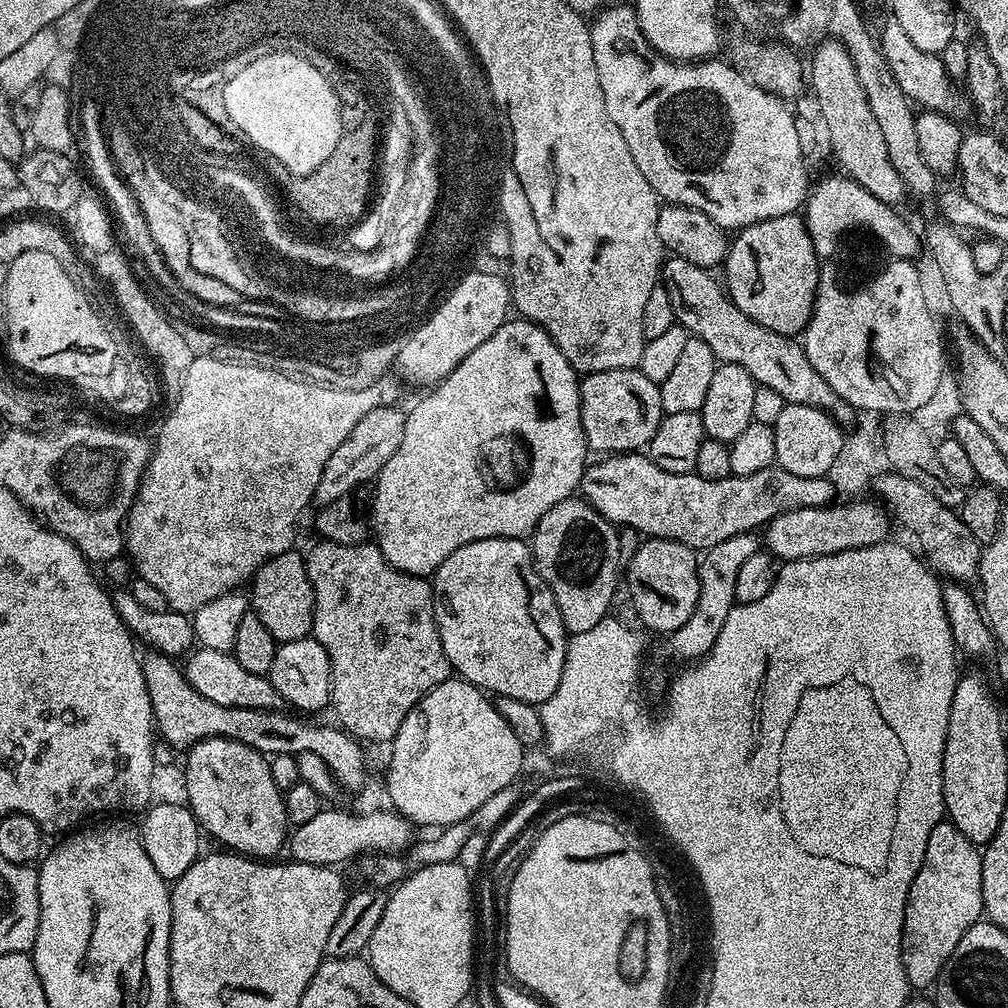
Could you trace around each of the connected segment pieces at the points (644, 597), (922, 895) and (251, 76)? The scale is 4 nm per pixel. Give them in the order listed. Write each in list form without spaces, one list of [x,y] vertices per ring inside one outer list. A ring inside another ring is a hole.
[[[655,538],[645,539],[644,544],[640,544],[636,548],[636,553],[632,556],[632,561],[627,561],[626,564],[626,572],[628,568],[628,592],[632,595],[632,608],[636,611],[636,616],[641,620],[642,623],[645,624],[646,627],[649,628],[652,632],[664,632],[663,634],[671,634],[676,632],[683,626],[684,623],[688,621],[690,618],[690,614],[694,614],[694,610],[696,609],[696,603],[698,602],[698,598],[700,597],[700,587],[698,586],[698,574],[696,573],[698,567],[698,556],[693,549],[688,548],[682,542],[674,542],[673,540],[658,540]]]
[[[942,822],[930,830],[930,842],[926,842],[926,858],[922,858],[922,866],[906,898],[906,914],[902,926],[902,966],[906,970],[909,989],[931,989],[942,974],[950,954],[954,954],[954,946],[962,942],[962,934],[966,934],[970,926],[981,923],[985,915],[981,855],[981,849],[970,843],[953,824]]]
[[[276,51],[260,54],[257,60],[250,61],[229,78],[228,85],[222,88],[222,99],[226,102],[226,114],[230,114],[236,132],[244,135],[254,147],[261,148],[265,157],[278,158],[292,176],[306,176],[318,170],[322,162],[333,154],[342,135],[342,105],[330,80],[294,53]]]

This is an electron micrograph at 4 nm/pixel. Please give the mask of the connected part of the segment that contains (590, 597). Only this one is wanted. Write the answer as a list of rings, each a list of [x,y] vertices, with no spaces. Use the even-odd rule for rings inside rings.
[[[583,498],[558,502],[558,506],[538,522],[530,537],[532,558],[554,594],[565,632],[591,630],[609,615],[611,608],[608,607],[616,596],[616,571],[622,568],[619,534],[614,525],[599,516]]]

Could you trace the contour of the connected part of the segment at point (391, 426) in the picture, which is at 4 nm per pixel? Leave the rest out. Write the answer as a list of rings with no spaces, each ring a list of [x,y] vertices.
[[[381,406],[370,410],[358,421],[358,426],[350,430],[346,442],[330,454],[330,462],[326,462],[326,470],[322,470],[322,478],[318,478],[318,486],[314,497],[317,505],[323,506],[342,498],[347,492],[375,481],[376,475],[394,458],[394,450],[398,450],[398,442],[402,442],[404,429],[403,411],[399,412],[396,406]]]

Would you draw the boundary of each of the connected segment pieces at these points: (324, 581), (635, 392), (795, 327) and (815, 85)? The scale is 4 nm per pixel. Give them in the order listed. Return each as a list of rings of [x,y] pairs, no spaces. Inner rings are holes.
[[[321,539],[320,544],[312,548],[312,553],[307,553],[306,563],[308,566],[308,577],[312,583],[312,588],[316,591],[316,609],[312,619],[311,635],[326,650],[330,658],[330,670],[332,671],[332,699],[330,701],[331,711],[336,711],[339,727],[348,735],[356,737],[361,742],[369,740],[372,744],[387,745],[398,734],[406,714],[418,703],[424,695],[434,686],[441,684],[443,680],[449,679],[453,675],[454,669],[449,664],[444,647],[440,641],[440,635],[436,629],[436,615],[432,605],[432,585],[425,577],[411,576],[402,570],[398,570],[391,562],[380,553],[380,549],[375,543],[365,542],[363,544],[339,544],[333,540]]]
[[[639,367],[589,372],[580,380],[580,417],[584,440],[596,454],[619,454],[647,449],[654,430],[664,421],[660,385],[650,382]]]
[[[791,212],[739,229],[728,245],[722,280],[728,298],[742,310],[742,314],[746,314],[746,318],[754,318],[754,322],[766,326],[766,330],[796,338],[812,317],[820,285],[821,263],[803,215]]]
[[[825,38],[811,49],[812,68],[810,64],[810,92],[816,95],[816,104],[820,107],[820,116],[824,119],[824,128],[828,131],[828,144],[841,164],[843,175],[861,184],[874,198],[893,206],[900,206],[906,197],[906,189],[898,170],[894,170],[894,162],[890,162],[890,154],[886,154],[886,141],[882,139],[882,130],[878,126],[878,118],[874,118],[874,110],[870,110],[870,102],[866,102],[866,90],[862,90],[862,82],[858,78],[858,70],[854,70],[854,62],[841,40]]]

